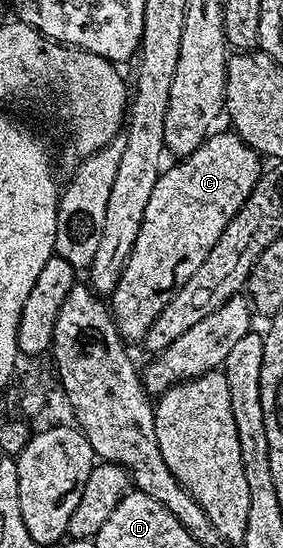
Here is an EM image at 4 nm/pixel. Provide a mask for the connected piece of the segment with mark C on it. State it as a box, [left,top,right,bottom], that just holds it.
[110,132,261,343]

